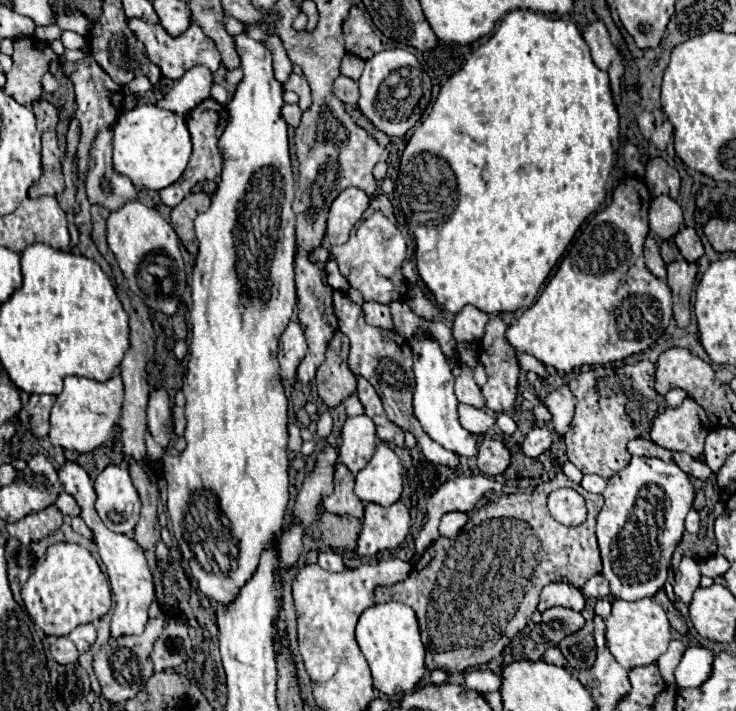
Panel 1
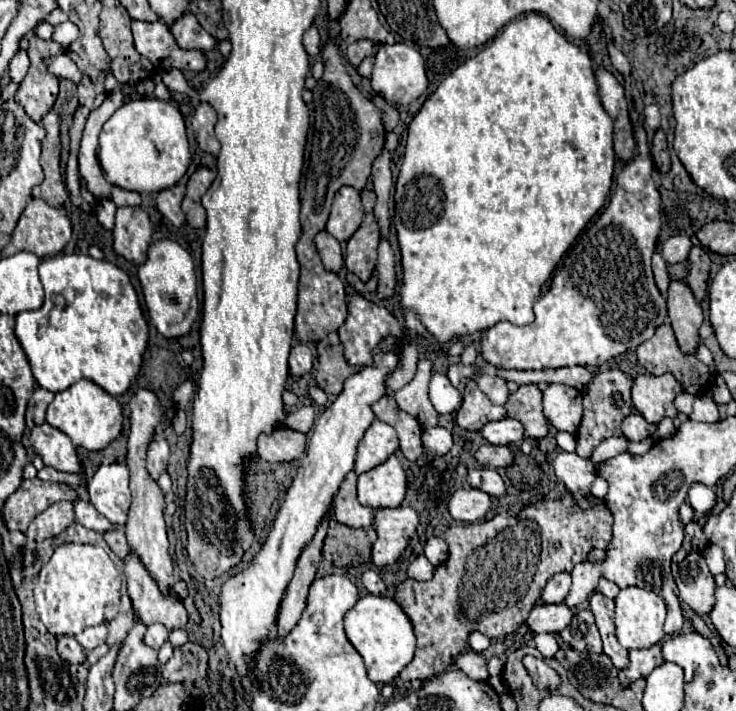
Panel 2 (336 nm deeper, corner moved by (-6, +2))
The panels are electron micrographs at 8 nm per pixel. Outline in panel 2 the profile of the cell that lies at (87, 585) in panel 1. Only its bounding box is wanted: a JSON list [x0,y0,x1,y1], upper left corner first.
[35,544,121,636]

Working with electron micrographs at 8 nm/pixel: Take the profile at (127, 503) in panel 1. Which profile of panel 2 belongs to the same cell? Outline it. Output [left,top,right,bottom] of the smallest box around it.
[87,464,131,526]

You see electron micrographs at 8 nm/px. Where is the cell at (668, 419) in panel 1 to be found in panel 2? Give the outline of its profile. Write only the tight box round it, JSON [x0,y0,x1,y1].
[631,374,683,424]

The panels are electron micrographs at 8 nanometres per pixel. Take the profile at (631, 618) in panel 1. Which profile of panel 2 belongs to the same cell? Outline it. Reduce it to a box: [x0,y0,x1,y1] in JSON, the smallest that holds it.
[615,586,665,648]

